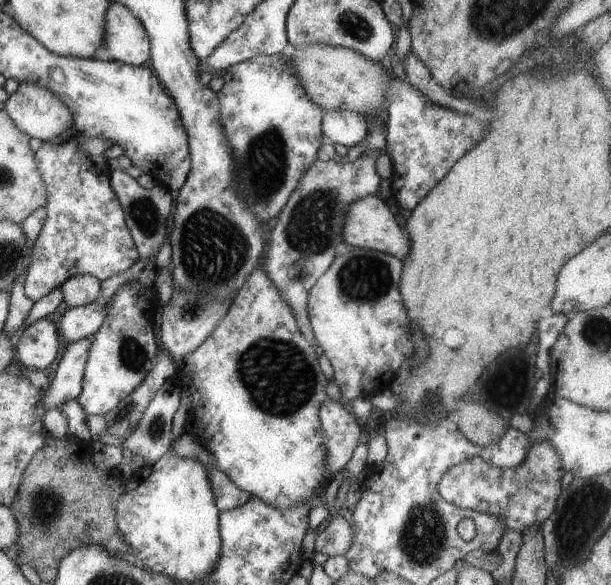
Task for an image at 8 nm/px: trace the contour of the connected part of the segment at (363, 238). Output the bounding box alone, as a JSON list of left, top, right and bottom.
[342,195,410,259]

